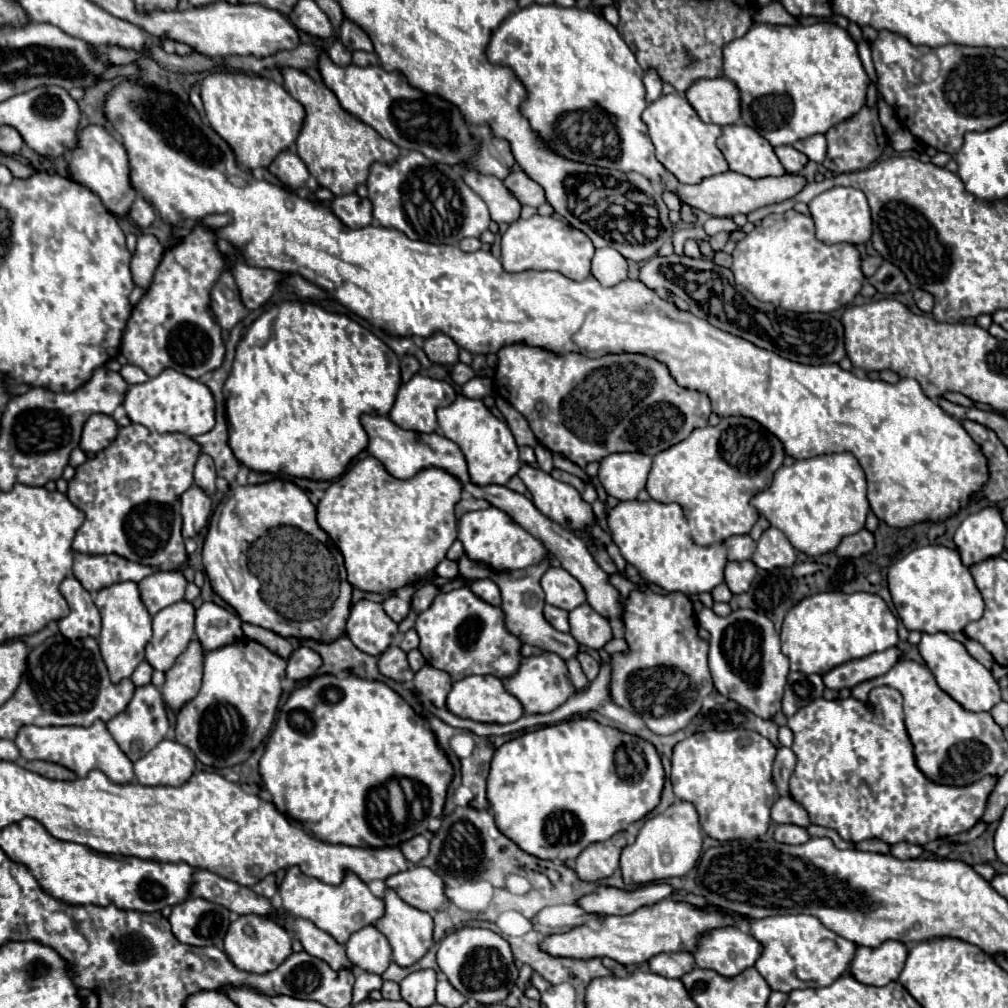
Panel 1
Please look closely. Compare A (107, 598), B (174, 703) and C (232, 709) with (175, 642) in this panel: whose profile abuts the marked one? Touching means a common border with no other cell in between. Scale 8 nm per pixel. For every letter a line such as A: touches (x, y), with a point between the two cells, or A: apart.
A: touches (150, 638)
B: touches (180, 654)
C: apart

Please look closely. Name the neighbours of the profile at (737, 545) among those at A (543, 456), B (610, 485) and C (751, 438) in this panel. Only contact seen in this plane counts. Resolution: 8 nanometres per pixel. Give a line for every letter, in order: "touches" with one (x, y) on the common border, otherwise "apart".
A: apart
B: apart
C: touches (735, 535)

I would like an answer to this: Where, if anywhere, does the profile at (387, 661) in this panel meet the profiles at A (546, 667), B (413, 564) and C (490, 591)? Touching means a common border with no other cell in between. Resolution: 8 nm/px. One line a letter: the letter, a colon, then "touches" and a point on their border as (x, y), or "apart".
A: apart
B: apart
C: apart

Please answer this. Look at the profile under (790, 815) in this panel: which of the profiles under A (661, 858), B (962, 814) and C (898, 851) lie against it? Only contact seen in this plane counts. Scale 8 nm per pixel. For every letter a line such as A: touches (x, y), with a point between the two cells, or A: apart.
A: apart
B: touches (802, 807)
C: apart

